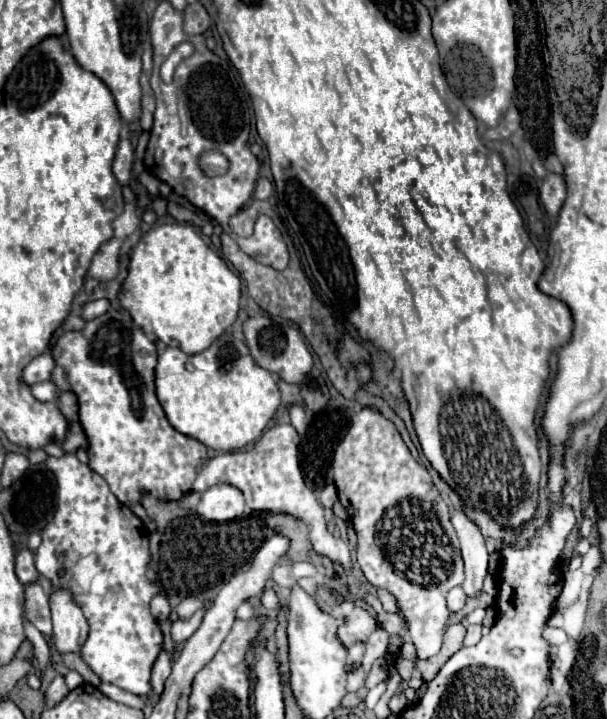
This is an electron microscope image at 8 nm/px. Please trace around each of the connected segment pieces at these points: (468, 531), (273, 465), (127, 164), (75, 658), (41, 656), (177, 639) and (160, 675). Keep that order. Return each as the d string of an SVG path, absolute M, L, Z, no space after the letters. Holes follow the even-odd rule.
M451 508L451 522L461 542L461 554L465 560L465 582L463 590L467 596L475 596L483 588L483 578L487 576L489 552L485 548L485 538L477 524L465 516L461 508Z
M291 424L273 426L273 434L265 432L251 450L227 452L227 454L219 454L211 458L209 464L205 464L205 468L199 472L193 484L193 492L205 492L205 488L211 488L213 484L223 484L223 482L239 488L245 494L247 506L255 512L281 512L281 514L299 518L309 528L309 540L317 554L343 564L343 568L351 566L349 546L343 540L335 540L327 532L323 506L317 502L317 498L313 496L313 492L307 488L303 480L303 474L299 470L299 436ZM233 472L235 472L235 478L243 478L243 480L233 480Z
M123 138L119 142L115 162L113 162L113 174L117 176L117 180L123 186L129 184L129 180L131 180L131 168L133 168L133 144L129 138Z
M67 652L67 654L63 654L61 658L63 658L63 664L65 664L69 670L77 670L89 684L99 686L99 678L87 668L87 664L81 660L79 654L75 654L75 652Z
M23 616L23 630L25 630L25 638L33 644L33 648L35 648L35 658L37 658L37 662L39 662L39 668L41 668L41 678L45 678L45 670L47 670L47 666L49 666L49 658L51 658L51 654L49 654L49 644L47 644L47 640L45 640L45 636L37 630L37 628L33 628L33 624L29 624L29 620Z
M197 610L193 614L193 618L189 618L189 620L177 620L177 622L173 622L173 626L171 626L171 638L173 638L173 642L175 644L187 642L187 638L199 628L199 624L203 620L203 614L205 614L205 610Z
M161 650L151 672L151 688L155 694L163 692L163 684L169 678L169 674L171 674L171 656L165 650Z

